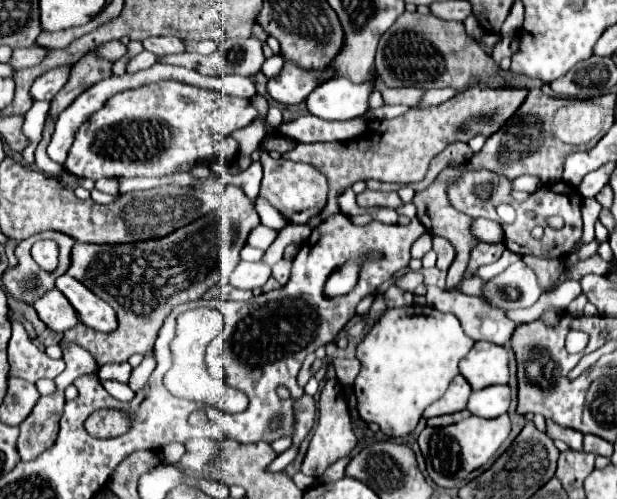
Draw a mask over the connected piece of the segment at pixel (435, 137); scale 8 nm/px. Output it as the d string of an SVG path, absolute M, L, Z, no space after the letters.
M469 88L447 102L425 108L425 110L407 110L403 116L397 116L393 120L383 120L381 128L375 132L369 130L367 136L353 138L349 142L317 142L317 144L297 144L295 150L283 154L285 160L293 162L305 162L311 164L317 170L323 170L329 182L329 202L325 210L321 212L323 218L329 218L331 214L339 212L337 196L343 192L343 188L355 184L357 180L381 180L381 182L401 182L411 184L423 180L427 174L429 160L445 150L451 142L469 142L477 134L491 136L499 130L499 126L505 124L507 118L511 118L521 102L525 100L527 90L479 90Z

